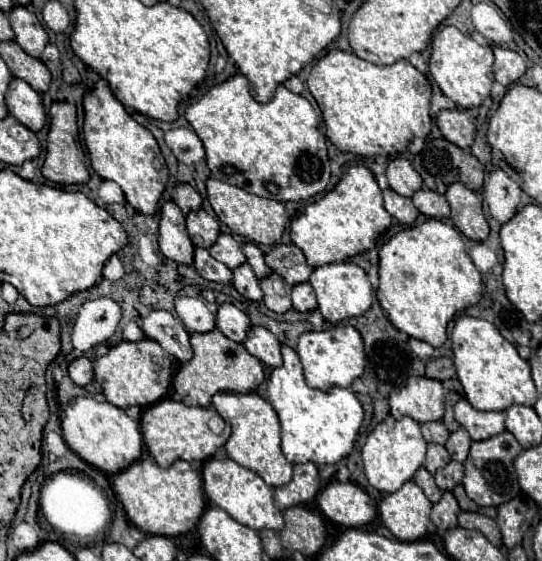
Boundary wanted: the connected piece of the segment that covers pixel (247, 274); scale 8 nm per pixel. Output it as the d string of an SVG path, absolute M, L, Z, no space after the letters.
M245 263L241 267L237 267L233 271L233 287L245 297L245 299L251 299L251 301L261 301L263 299L263 293L259 289L259 279L255 277L253 269Z

